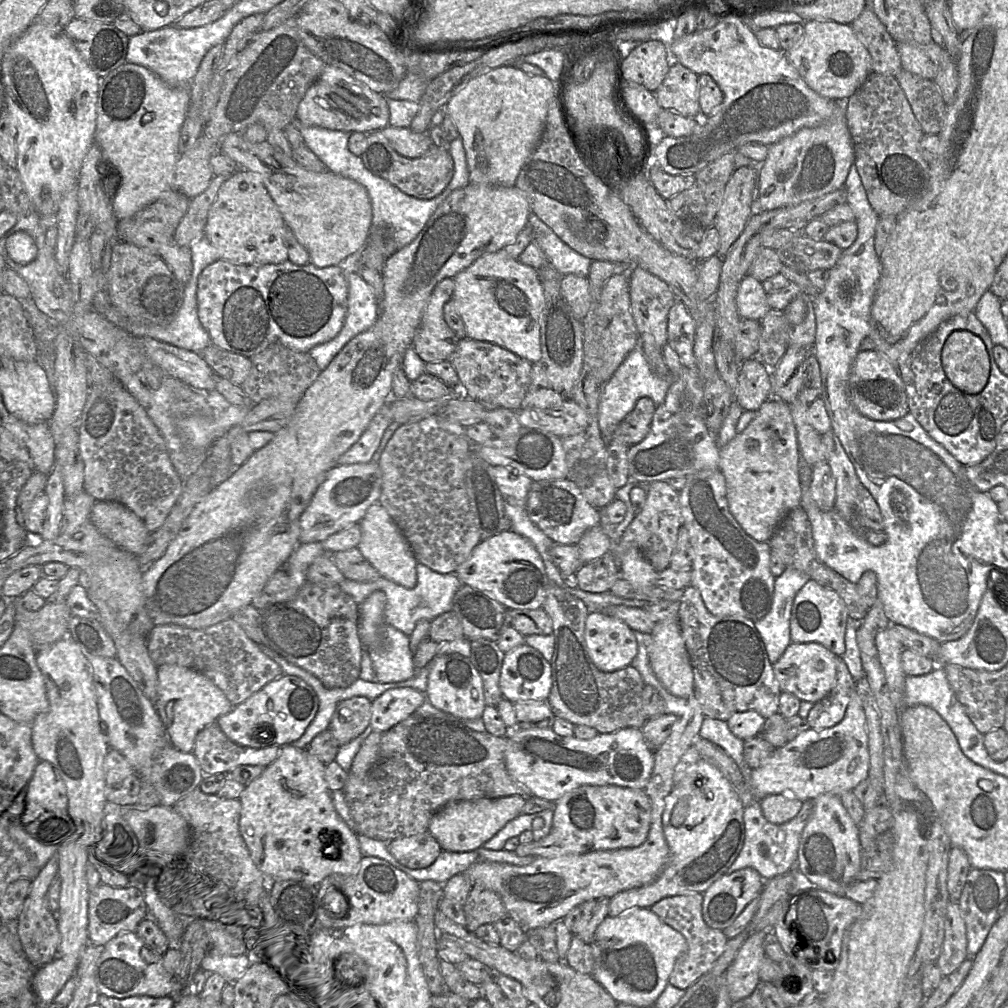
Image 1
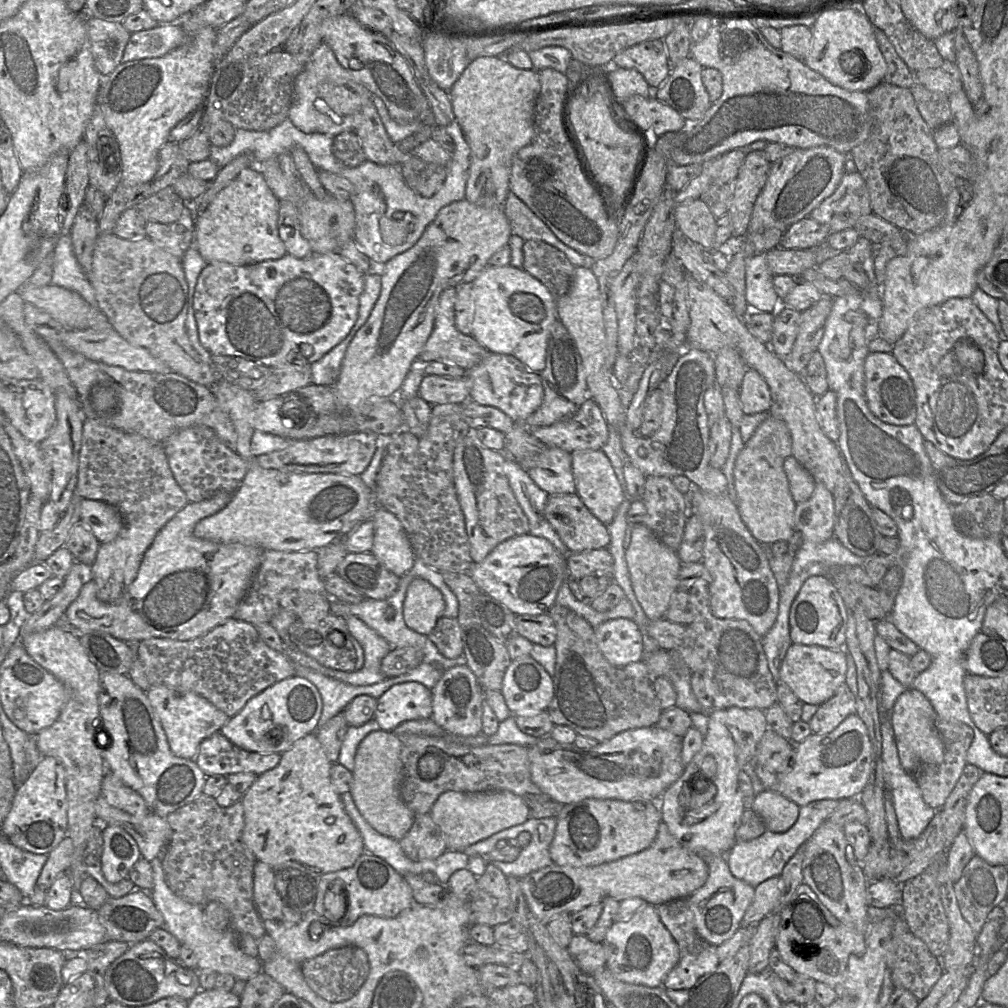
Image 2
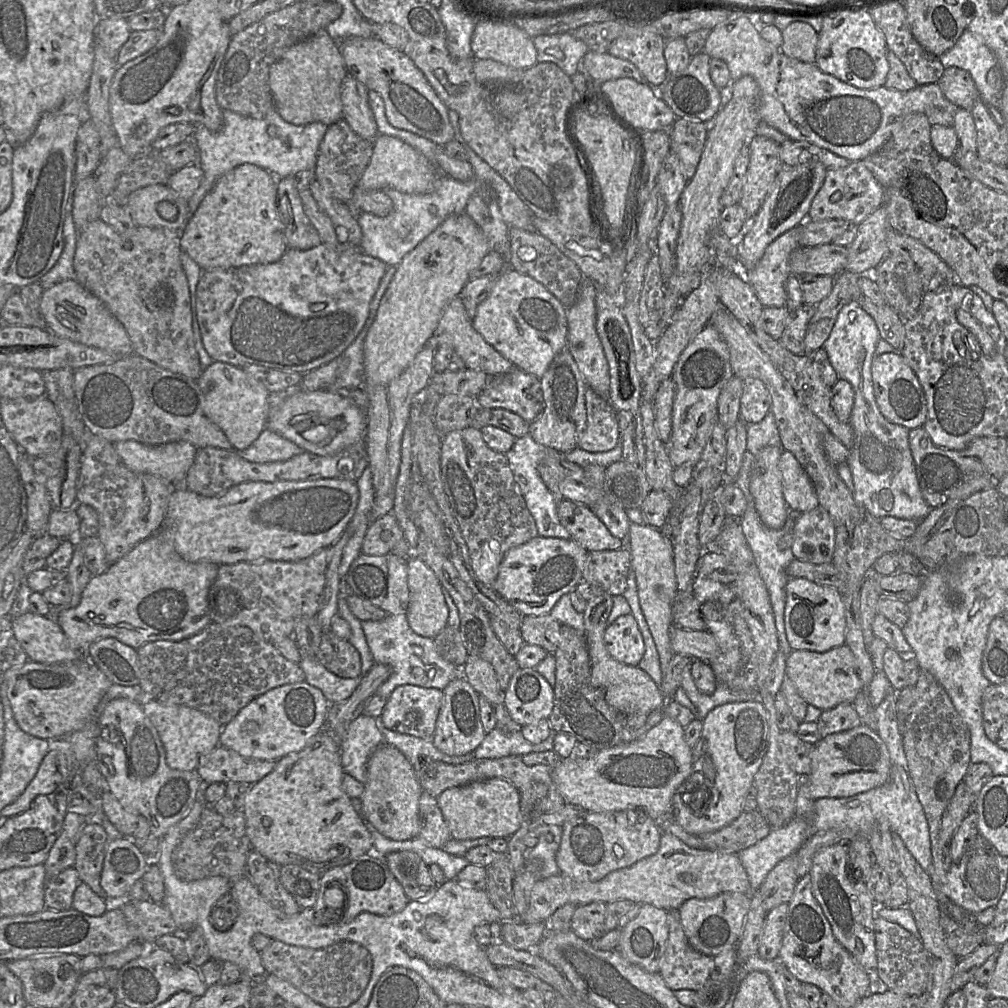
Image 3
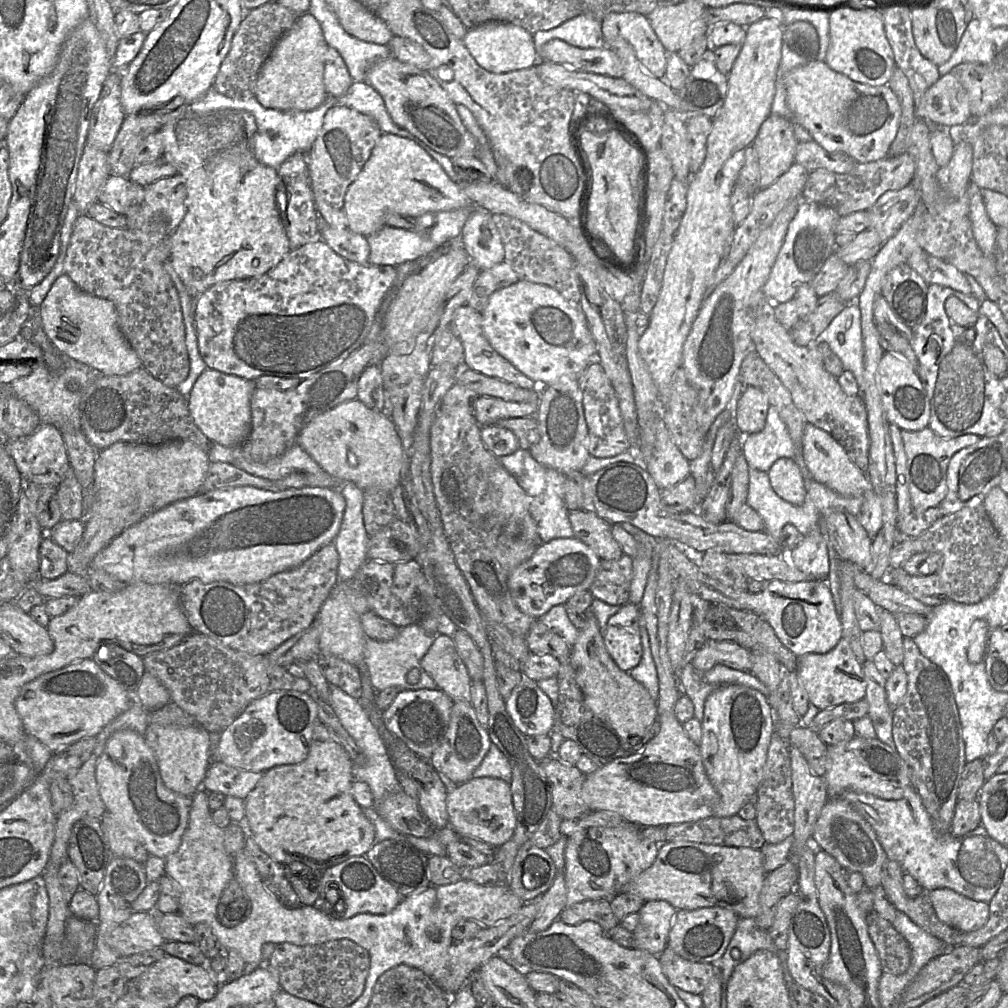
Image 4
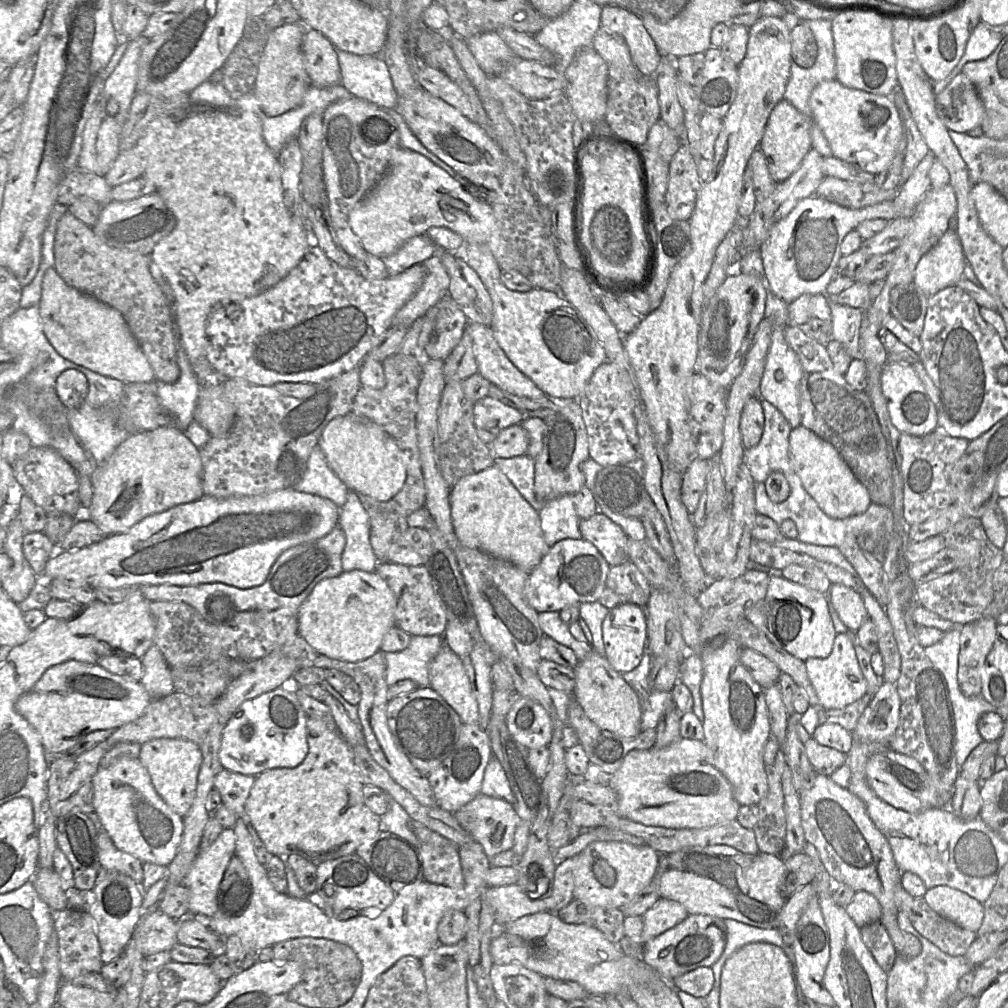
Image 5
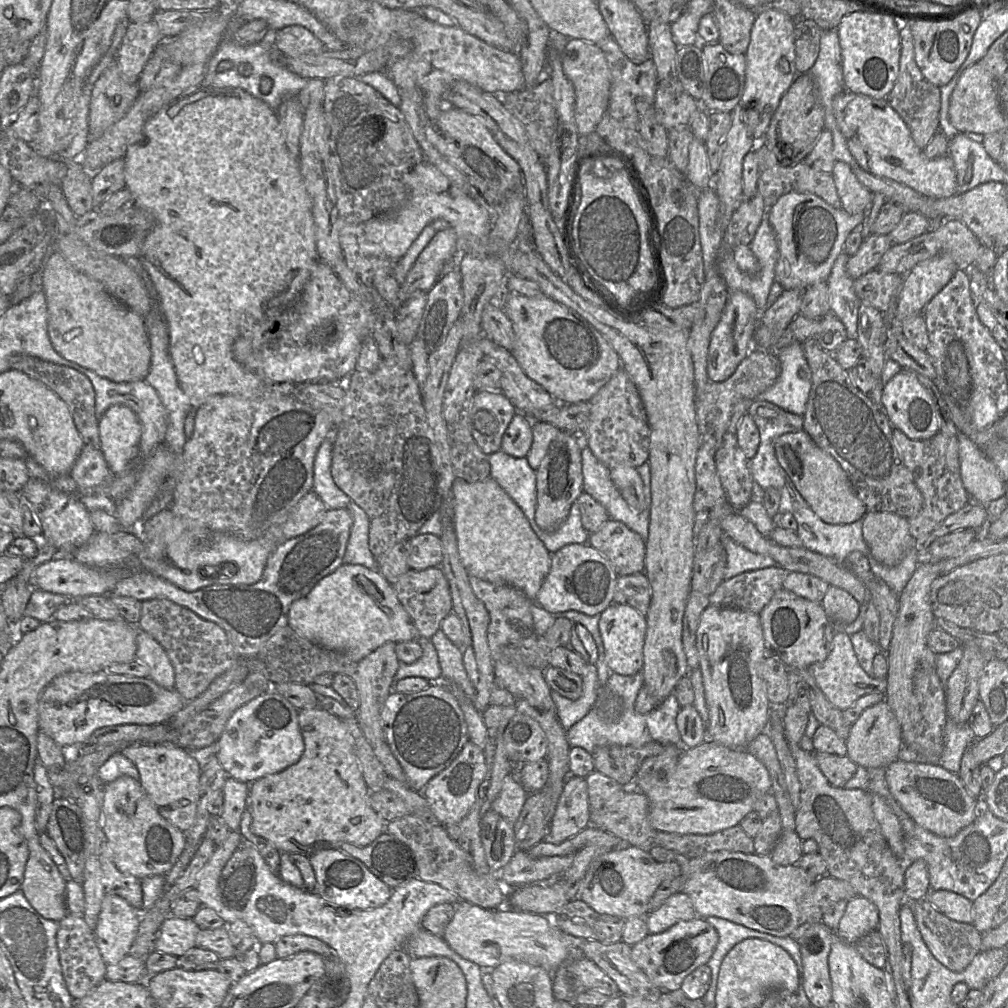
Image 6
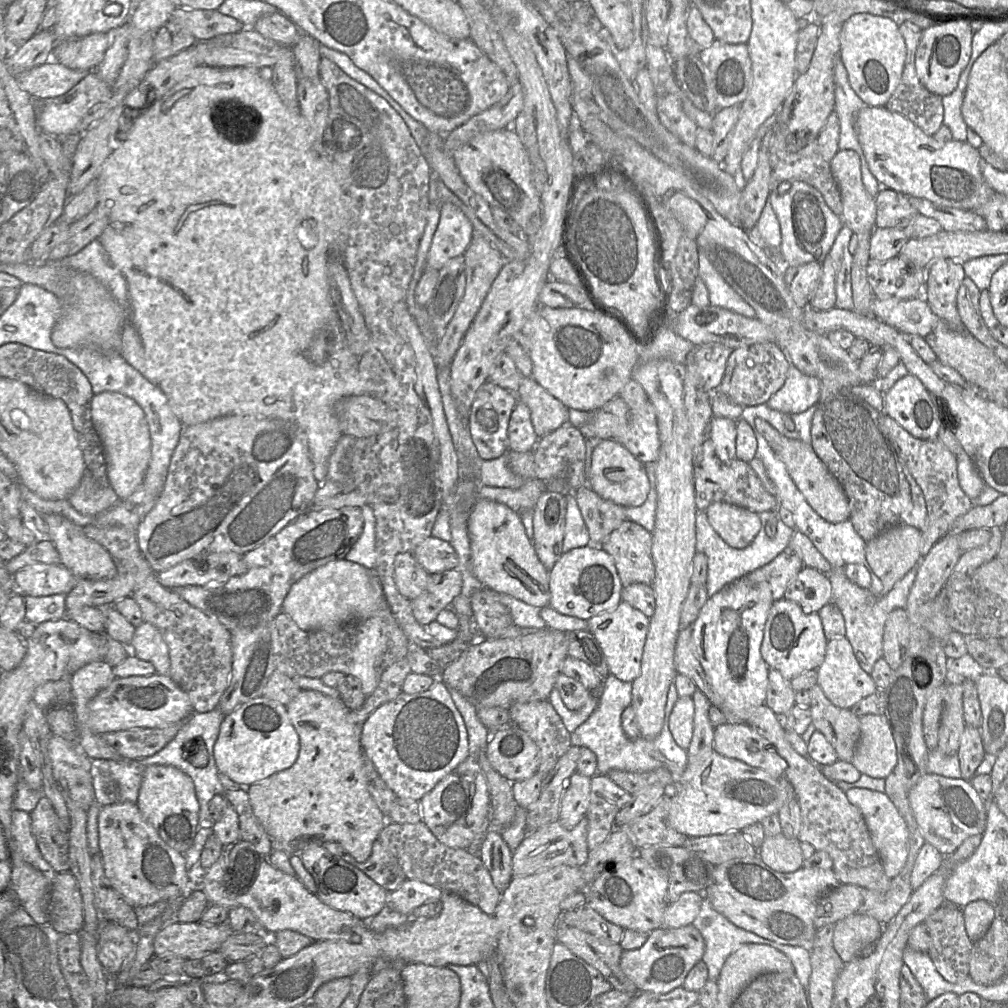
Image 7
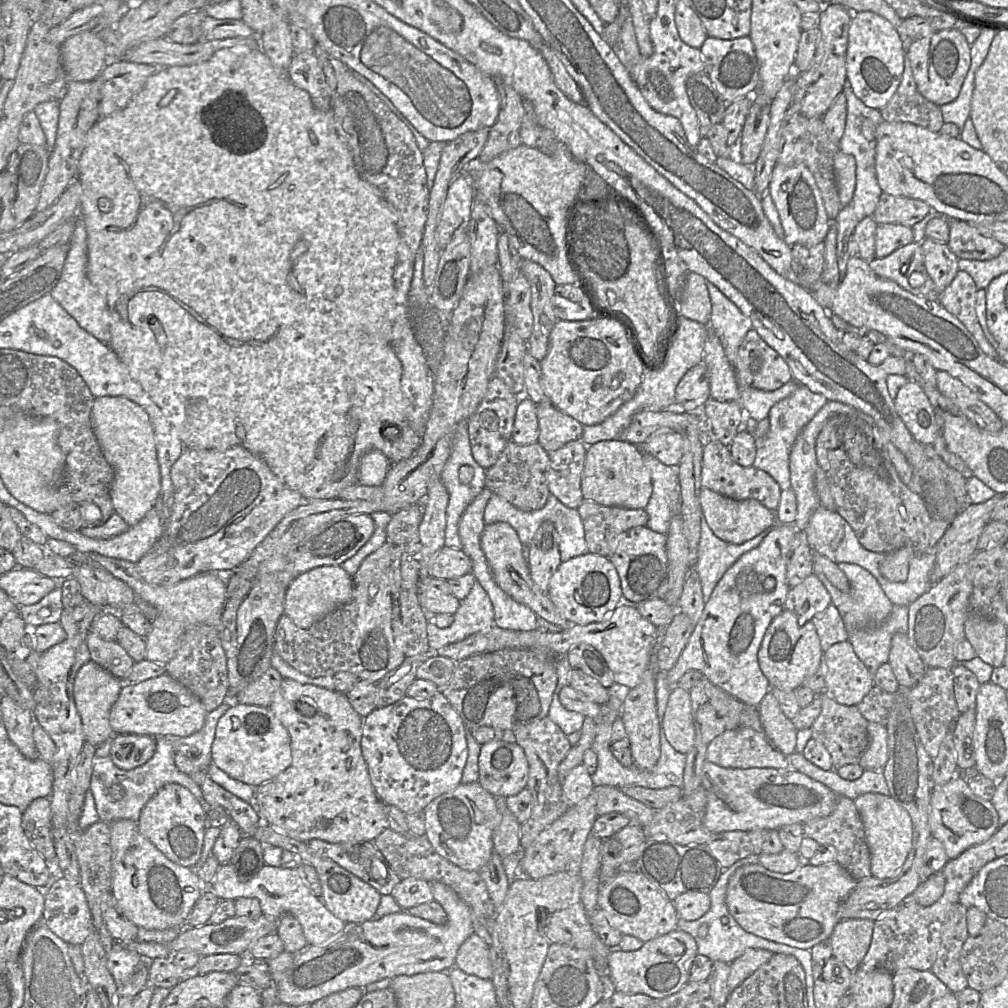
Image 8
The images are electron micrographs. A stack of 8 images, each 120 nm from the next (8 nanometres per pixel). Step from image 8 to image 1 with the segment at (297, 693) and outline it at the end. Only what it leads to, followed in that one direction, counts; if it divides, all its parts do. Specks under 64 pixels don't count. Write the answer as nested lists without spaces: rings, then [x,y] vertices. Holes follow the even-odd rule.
[[[283,746],[278,758],[245,786],[240,801],[239,831],[249,855],[267,880],[296,880],[318,886],[331,874],[355,876],[363,857],[357,833],[337,814],[325,780],[325,768],[305,749]]]

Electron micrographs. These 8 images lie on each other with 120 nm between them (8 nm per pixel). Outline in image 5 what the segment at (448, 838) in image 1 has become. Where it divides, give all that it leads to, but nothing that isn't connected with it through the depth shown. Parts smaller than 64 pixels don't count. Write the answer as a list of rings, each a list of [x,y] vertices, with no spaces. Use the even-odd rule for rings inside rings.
[[[479,793],[473,800],[453,814],[460,826],[465,829],[475,841],[482,845],[488,858],[512,849],[515,830],[520,822],[520,818],[514,806],[505,799]]]

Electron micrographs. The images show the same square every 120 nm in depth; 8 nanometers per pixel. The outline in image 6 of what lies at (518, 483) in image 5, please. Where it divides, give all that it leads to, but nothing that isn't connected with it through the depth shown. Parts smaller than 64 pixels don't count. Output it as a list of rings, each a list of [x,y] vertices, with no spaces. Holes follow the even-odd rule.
[[[498,451],[489,456],[490,478],[495,480],[497,484],[509,495],[515,504],[521,509],[527,518],[532,530],[535,524],[535,508],[536,508],[536,473],[529,466],[526,457],[515,458],[502,451]]]

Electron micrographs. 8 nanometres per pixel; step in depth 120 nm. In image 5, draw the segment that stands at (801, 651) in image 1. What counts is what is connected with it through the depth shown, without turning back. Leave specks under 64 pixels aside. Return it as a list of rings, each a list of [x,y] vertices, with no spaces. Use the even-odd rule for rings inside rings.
[[[837,633],[831,654],[826,658],[805,660],[809,680],[817,694],[820,707],[826,710],[843,708],[867,693],[867,681],[860,669],[854,640],[848,633]]]

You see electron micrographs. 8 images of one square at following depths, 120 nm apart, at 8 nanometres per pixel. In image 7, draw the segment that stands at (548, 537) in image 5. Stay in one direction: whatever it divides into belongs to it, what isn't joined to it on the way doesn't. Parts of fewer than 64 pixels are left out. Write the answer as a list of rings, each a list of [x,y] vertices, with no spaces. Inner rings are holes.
[[[574,493],[566,496],[566,513],[562,553],[591,544],[587,528],[578,509]]]

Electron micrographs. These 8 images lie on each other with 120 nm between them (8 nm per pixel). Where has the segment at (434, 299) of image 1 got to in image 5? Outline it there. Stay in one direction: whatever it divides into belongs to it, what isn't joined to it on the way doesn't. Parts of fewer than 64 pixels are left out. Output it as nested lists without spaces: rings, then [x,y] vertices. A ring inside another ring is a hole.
[[[468,323],[478,373],[491,384],[510,394],[530,399],[547,397],[525,376],[498,345],[489,326]]]

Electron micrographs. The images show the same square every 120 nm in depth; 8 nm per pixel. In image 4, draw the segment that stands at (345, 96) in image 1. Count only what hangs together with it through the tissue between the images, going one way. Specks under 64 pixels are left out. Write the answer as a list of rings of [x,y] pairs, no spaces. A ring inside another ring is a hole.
[[[304,13],[276,43],[263,64],[255,86],[254,98],[265,108],[281,111],[310,111],[327,98],[323,75],[328,44],[318,20]]]

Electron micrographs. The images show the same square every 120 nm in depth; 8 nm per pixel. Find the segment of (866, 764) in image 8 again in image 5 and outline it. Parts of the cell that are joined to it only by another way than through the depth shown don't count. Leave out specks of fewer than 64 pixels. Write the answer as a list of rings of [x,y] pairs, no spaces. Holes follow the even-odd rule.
[[[882,682],[860,716],[853,732],[854,741],[888,743],[900,717],[900,697],[896,683]]]

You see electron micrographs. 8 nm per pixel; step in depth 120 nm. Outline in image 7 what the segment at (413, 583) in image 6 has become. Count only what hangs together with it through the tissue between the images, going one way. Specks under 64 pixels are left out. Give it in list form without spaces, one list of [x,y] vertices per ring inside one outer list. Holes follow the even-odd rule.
[[[456,568],[429,574],[425,591],[411,601],[413,616],[420,625],[427,626],[442,610],[451,607],[461,591],[462,575]]]

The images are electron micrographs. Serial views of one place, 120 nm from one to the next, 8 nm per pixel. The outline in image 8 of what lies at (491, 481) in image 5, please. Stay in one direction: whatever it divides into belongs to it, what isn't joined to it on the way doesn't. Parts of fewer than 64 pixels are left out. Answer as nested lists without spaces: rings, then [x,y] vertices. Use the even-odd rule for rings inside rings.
[[[505,522],[485,525],[480,537],[481,549],[497,585],[510,597],[528,606],[538,617],[560,628],[568,625],[550,599],[548,592],[543,592],[533,582],[527,562],[528,547],[524,547],[516,531]]]

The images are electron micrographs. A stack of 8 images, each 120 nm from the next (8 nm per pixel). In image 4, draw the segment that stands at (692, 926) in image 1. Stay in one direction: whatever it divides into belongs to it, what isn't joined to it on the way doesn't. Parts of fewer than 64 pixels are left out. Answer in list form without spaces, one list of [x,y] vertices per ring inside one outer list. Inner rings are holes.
[[[669,946],[659,955],[662,971],[675,987],[701,995],[715,974],[715,965],[685,960]]]

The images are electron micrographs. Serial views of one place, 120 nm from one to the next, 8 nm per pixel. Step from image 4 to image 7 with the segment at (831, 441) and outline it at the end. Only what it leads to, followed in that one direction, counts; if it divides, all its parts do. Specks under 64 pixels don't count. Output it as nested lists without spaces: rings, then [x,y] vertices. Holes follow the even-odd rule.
[[[761,418],[755,419],[755,427],[766,439],[775,454],[784,462],[792,480],[809,505],[824,520],[830,523],[838,523],[849,519],[849,503],[842,486],[817,456],[811,444],[783,436]]]

